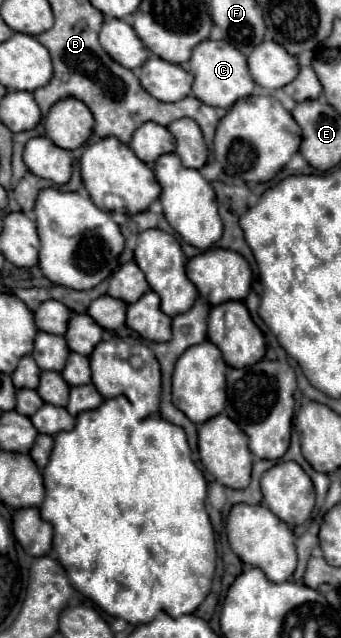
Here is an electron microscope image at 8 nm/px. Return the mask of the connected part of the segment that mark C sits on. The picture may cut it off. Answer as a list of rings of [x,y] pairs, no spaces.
[[[201,41],[189,59],[189,71],[193,73],[193,95],[201,99],[203,103],[209,103],[211,107],[223,107],[229,109],[237,99],[249,97],[253,93],[253,79],[247,69],[247,59],[241,51],[237,51],[233,45],[225,41]]]

